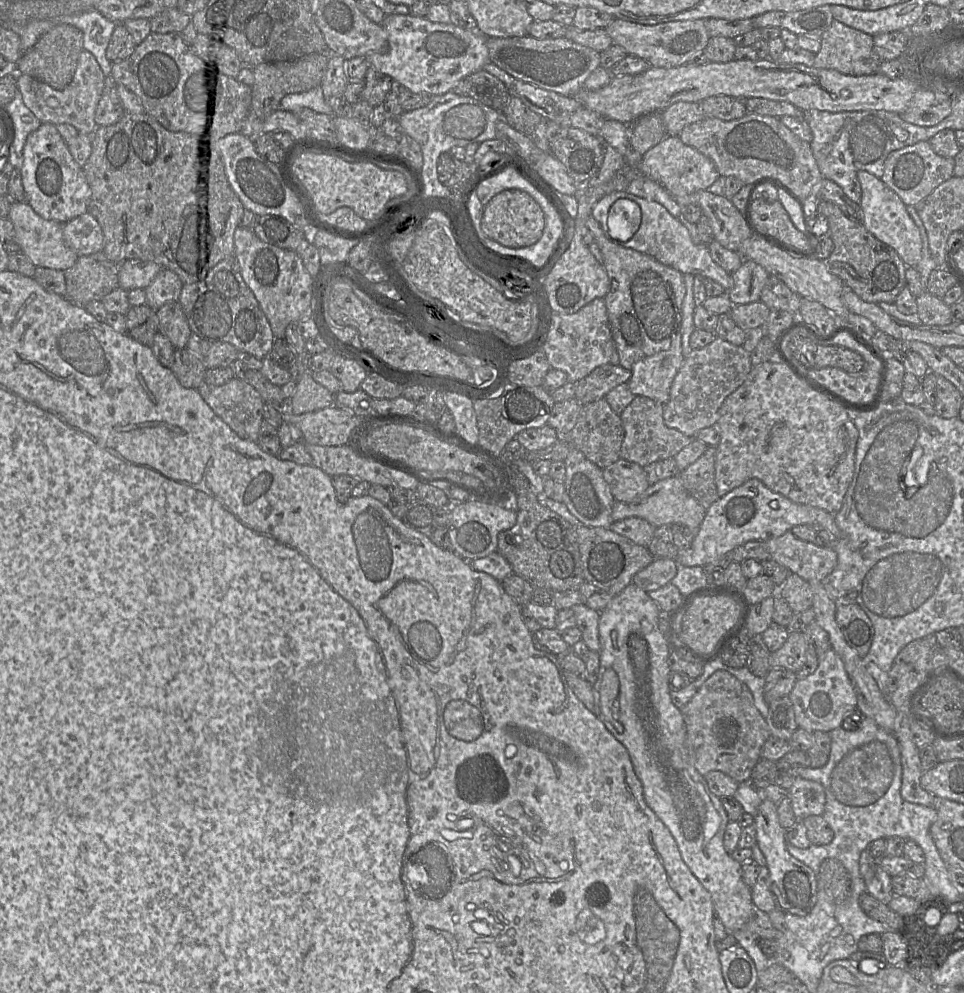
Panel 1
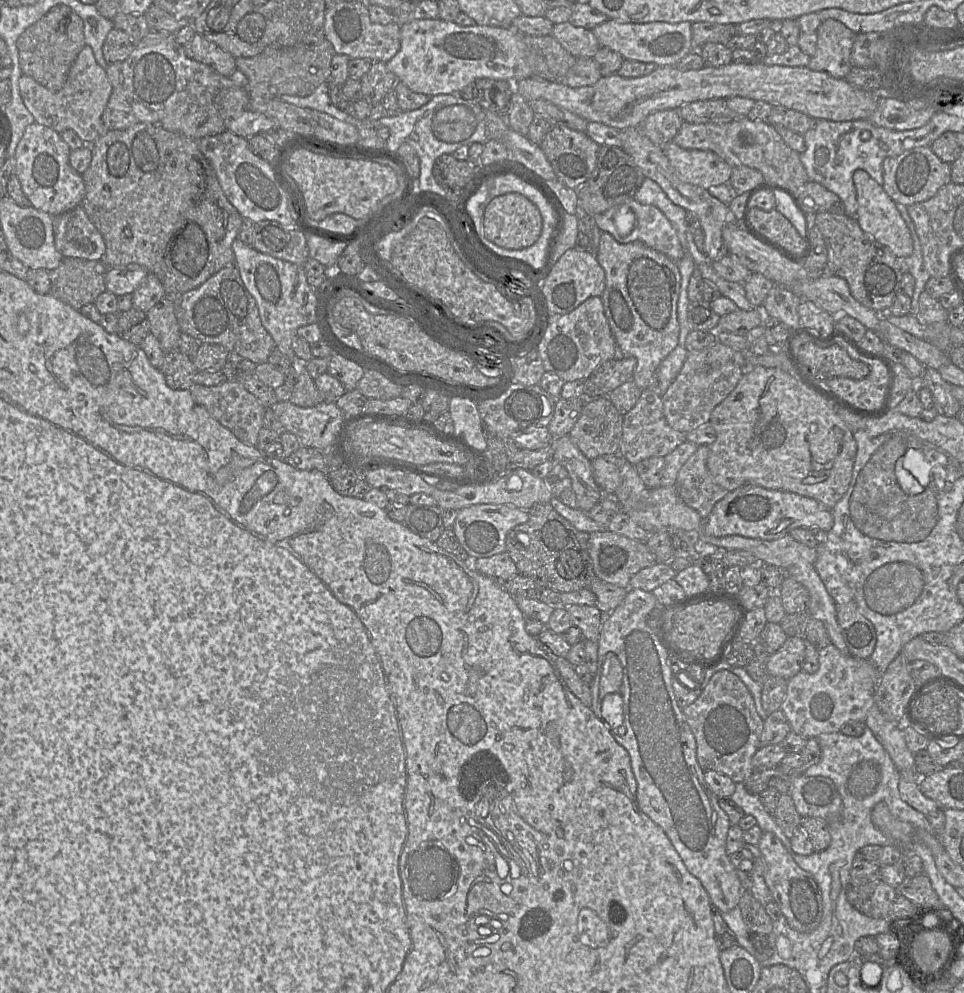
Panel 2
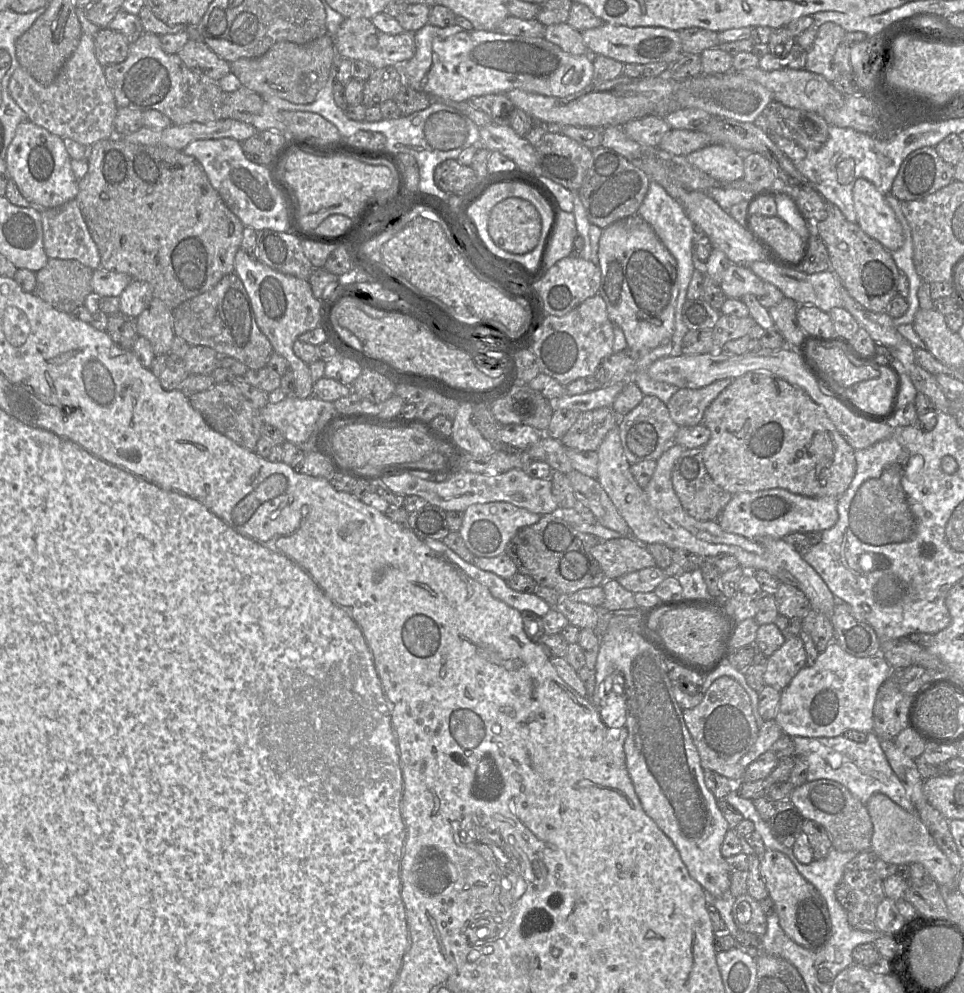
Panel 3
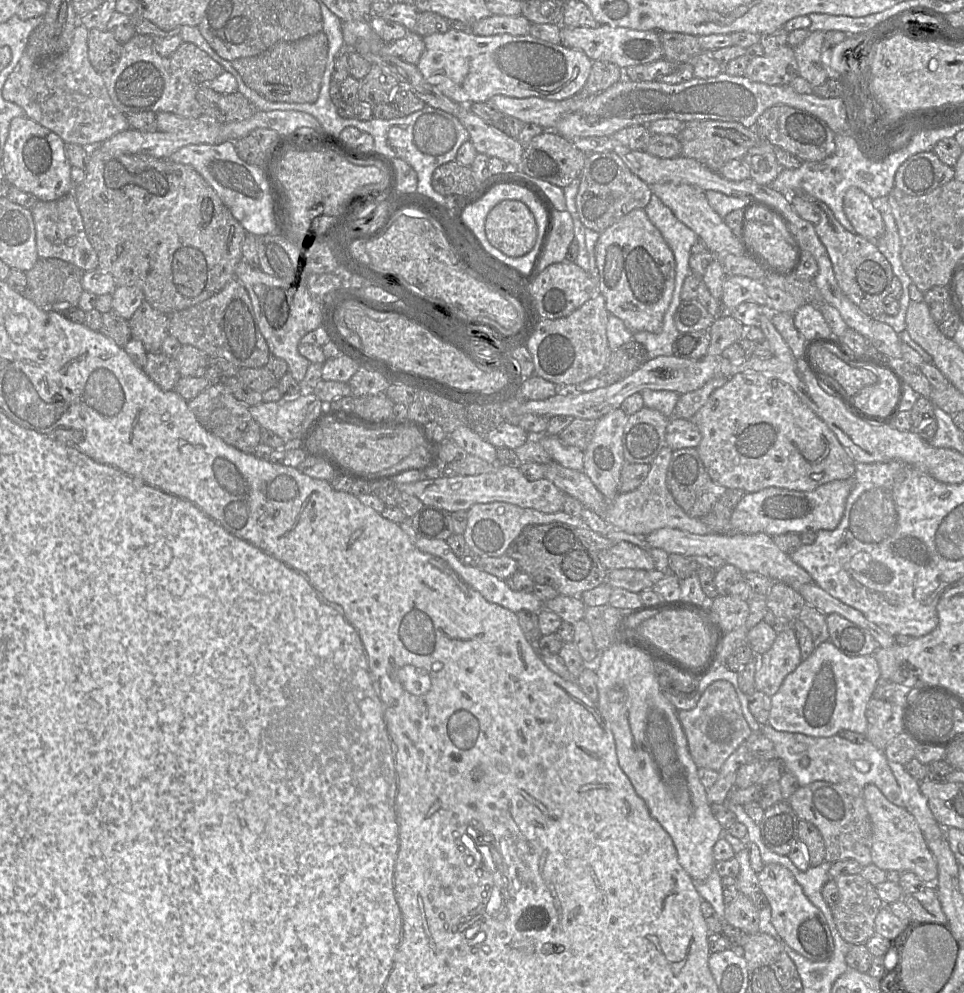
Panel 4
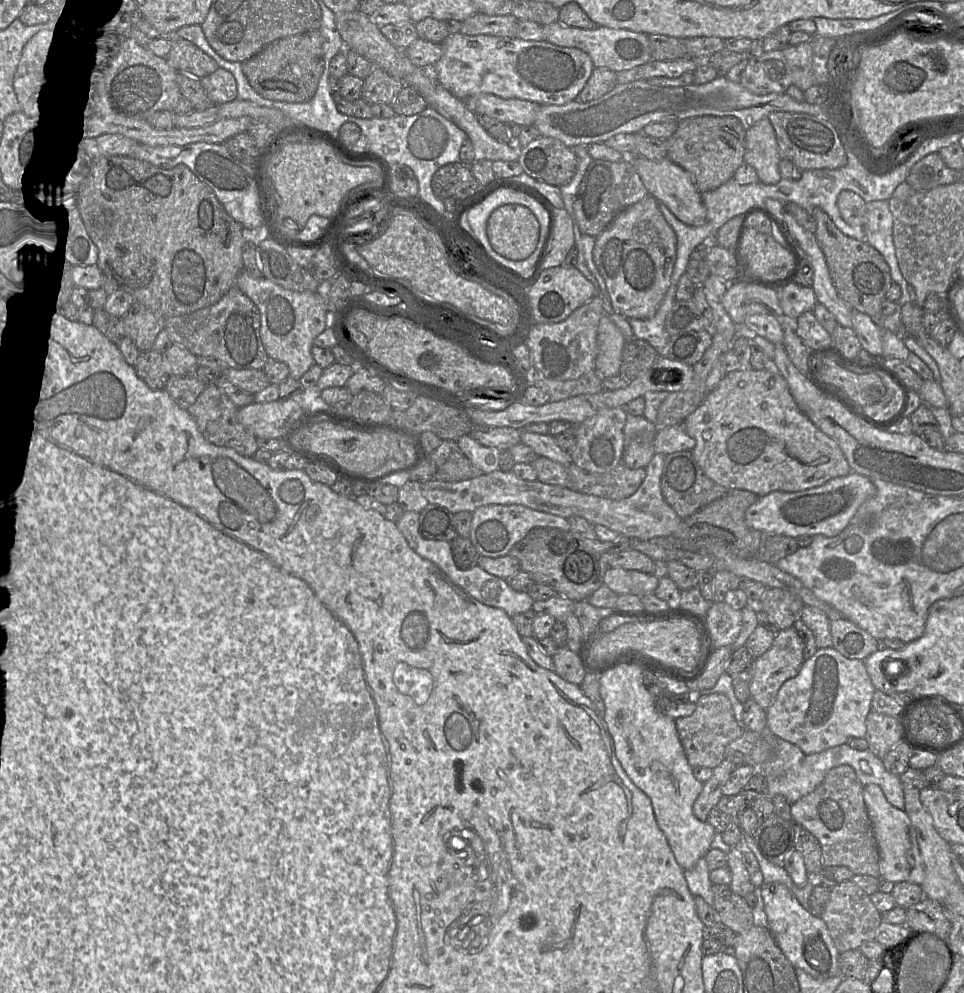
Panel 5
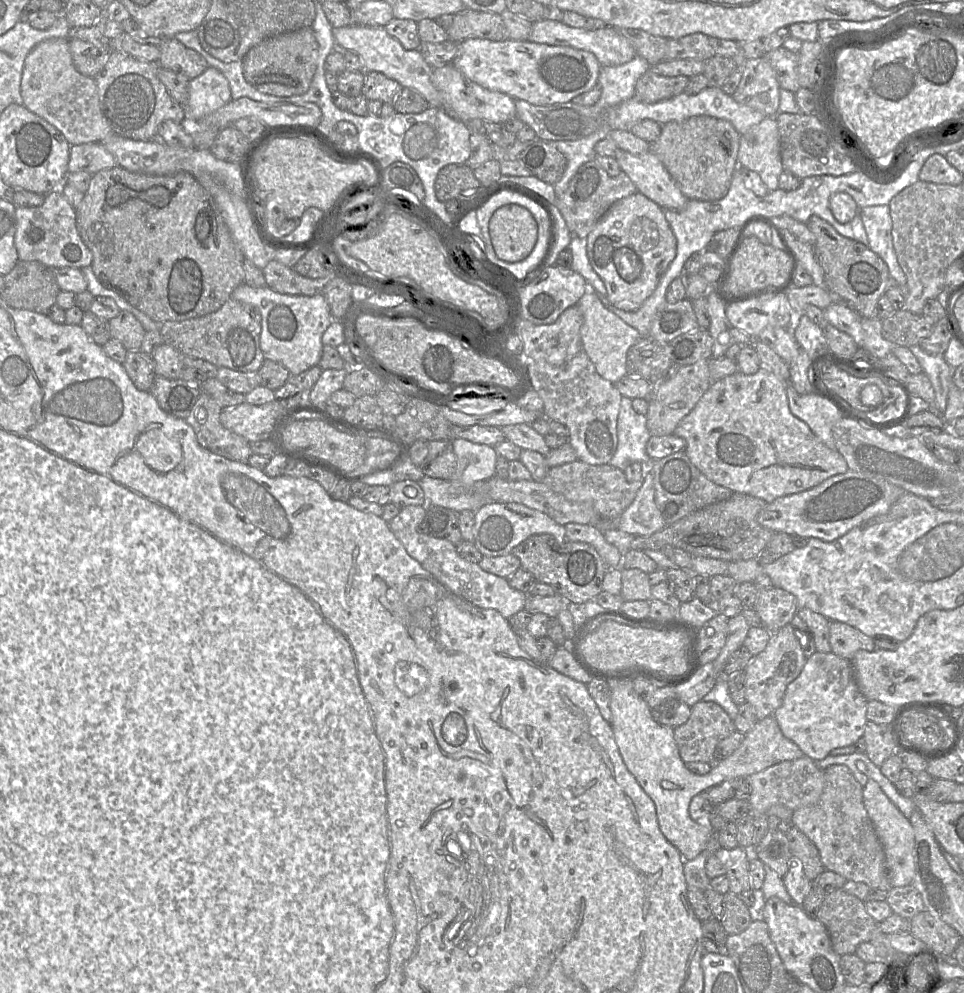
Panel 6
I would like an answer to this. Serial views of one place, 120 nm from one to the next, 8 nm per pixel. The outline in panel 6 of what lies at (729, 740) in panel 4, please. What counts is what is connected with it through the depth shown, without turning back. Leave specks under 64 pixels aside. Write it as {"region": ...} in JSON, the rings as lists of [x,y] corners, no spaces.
{"region":[[[699,701],[691,707],[688,720],[674,728],[674,739],[684,763],[715,763],[714,752],[718,743],[736,731],[734,723],[725,710],[715,702]]]}

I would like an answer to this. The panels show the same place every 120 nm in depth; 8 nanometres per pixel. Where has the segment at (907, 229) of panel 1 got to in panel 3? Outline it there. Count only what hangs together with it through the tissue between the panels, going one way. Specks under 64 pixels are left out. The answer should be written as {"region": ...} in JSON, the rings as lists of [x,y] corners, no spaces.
{"region":[[[864,178],[856,179],[853,190],[854,209],[857,214],[857,224],[869,237],[880,242],[888,251],[895,251],[904,244],[903,229],[894,211],[886,203],[885,196]]]}

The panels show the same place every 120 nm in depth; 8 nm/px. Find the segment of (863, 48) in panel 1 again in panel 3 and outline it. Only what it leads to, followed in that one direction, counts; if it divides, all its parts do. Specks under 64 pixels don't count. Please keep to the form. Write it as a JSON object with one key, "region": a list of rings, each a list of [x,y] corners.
{"region":[[[825,22],[818,30],[814,43],[807,51],[805,69],[822,75],[828,82],[833,82],[840,70],[834,63],[834,54],[842,42],[846,31],[833,22]]]}

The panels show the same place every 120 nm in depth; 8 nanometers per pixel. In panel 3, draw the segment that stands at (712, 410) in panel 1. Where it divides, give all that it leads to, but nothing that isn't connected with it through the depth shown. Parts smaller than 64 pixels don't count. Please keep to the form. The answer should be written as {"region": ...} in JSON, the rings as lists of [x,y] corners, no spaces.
{"region":[[[724,378],[698,389],[678,388],[666,403],[672,420],[680,427],[702,423],[706,408],[731,382]]]}

